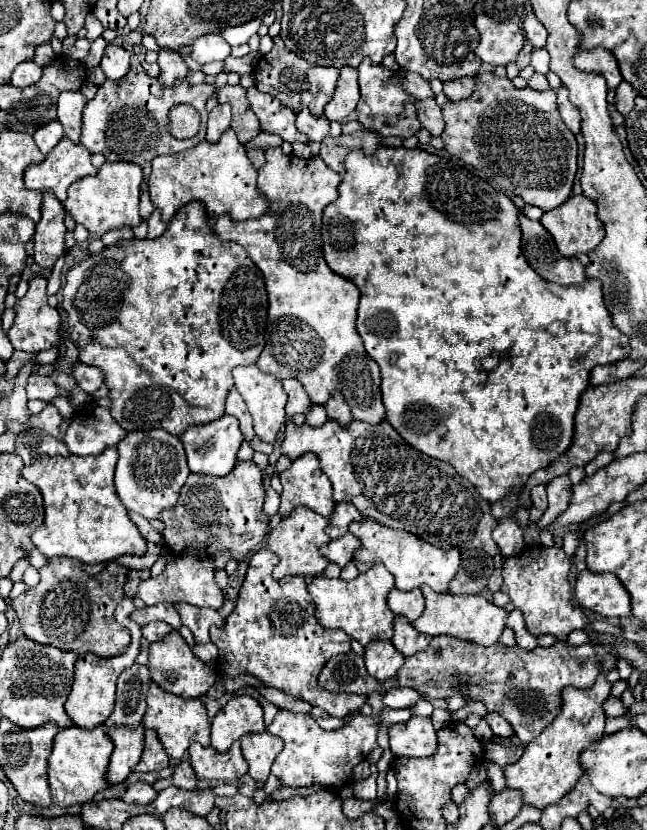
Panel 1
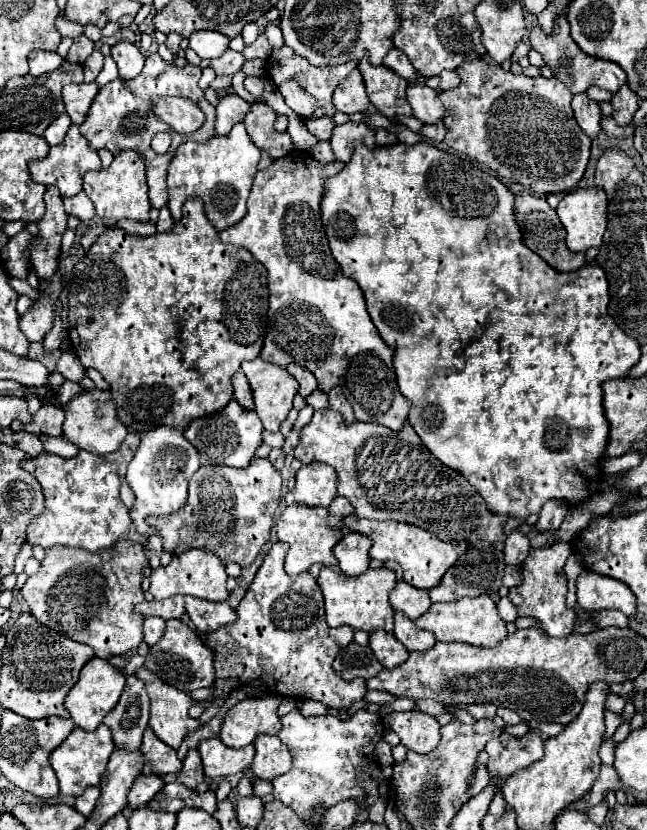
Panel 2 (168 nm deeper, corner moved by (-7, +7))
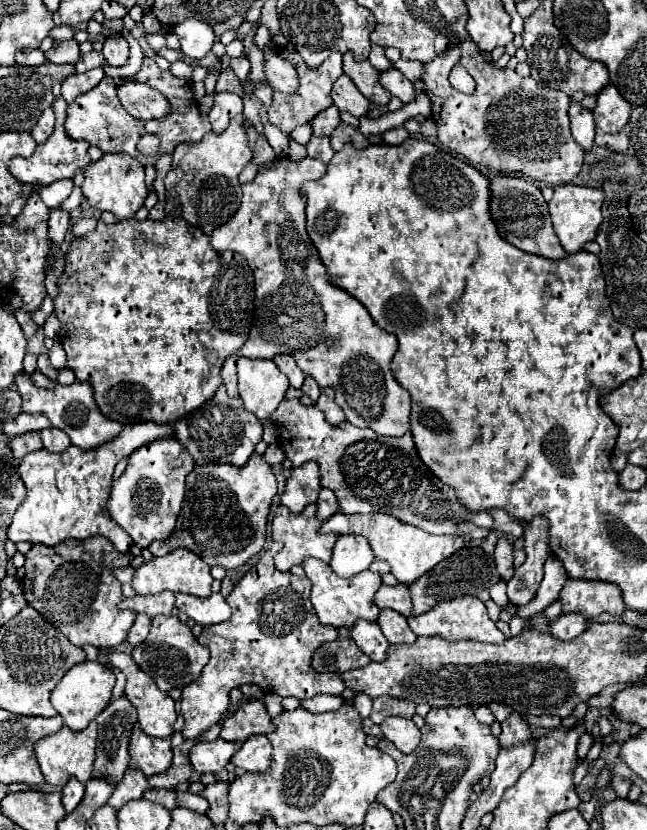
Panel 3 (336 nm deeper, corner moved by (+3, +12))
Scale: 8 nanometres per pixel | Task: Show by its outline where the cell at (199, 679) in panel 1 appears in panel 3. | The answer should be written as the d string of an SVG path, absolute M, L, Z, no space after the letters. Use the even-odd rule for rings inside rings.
M158 615L152 619L150 625L150 635L146 637L144 643L136 645L132 651L132 659L138 663L138 667L148 673L154 683L162 689L162 691L170 691L174 687L184 687L192 681L196 681L200 677L202 667L208 663L210 653L206 647L202 647L196 637L192 635L190 627L184 625L178 617L170 615Z

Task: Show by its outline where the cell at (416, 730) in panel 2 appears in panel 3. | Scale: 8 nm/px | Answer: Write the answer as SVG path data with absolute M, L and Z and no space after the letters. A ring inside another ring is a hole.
M388 717L382 721L380 725L384 737L388 741L392 741L402 753L412 753L418 745L420 745L420 729L416 727L416 723L412 719L404 719L404 717Z

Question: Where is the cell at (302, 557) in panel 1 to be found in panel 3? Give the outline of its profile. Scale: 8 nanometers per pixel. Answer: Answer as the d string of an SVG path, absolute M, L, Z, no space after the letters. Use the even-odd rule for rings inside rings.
M284 505L276 507L276 515L272 517L272 539L284 543L284 547L274 557L278 571L290 571L292 565L300 565L308 557L330 563L332 545L336 543L336 535L334 533L328 533L328 535L320 533L320 525L322 525L322 519L316 517L316 505L308 505L302 513L292 513Z

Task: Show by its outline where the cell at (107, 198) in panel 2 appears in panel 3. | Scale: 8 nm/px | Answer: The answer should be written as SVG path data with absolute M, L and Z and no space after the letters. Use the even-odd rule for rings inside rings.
M104 153L96 163L90 163L84 169L82 193L94 209L112 211L118 219L130 219L148 197L148 189L144 185L144 167L140 165L140 161L132 161L132 157L128 155Z

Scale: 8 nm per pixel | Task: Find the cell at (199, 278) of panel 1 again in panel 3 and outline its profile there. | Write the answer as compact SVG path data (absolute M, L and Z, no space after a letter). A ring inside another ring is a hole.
M176 209L164 221L124 219L114 225L108 225L100 219L92 233L78 237L70 243L70 249L66 253L66 267L60 275L58 285L60 285L60 295L54 299L54 309L62 323L62 327L58 331L58 341L68 355L68 367L76 373L76 379L92 383L94 399L96 399L96 405L100 407L100 411L108 419L120 421L122 425L146 423L146 421L152 421L158 425L162 425L162 423L172 425L186 413L204 405L222 385L220 369L222 369L224 359L230 357L232 353L238 353L242 349L242 345L246 343L250 325L252 325L252 315L254 315L254 275L252 275L246 259L234 251L214 251L210 247L210 237L204 231L188 225L180 217L180 209Z

